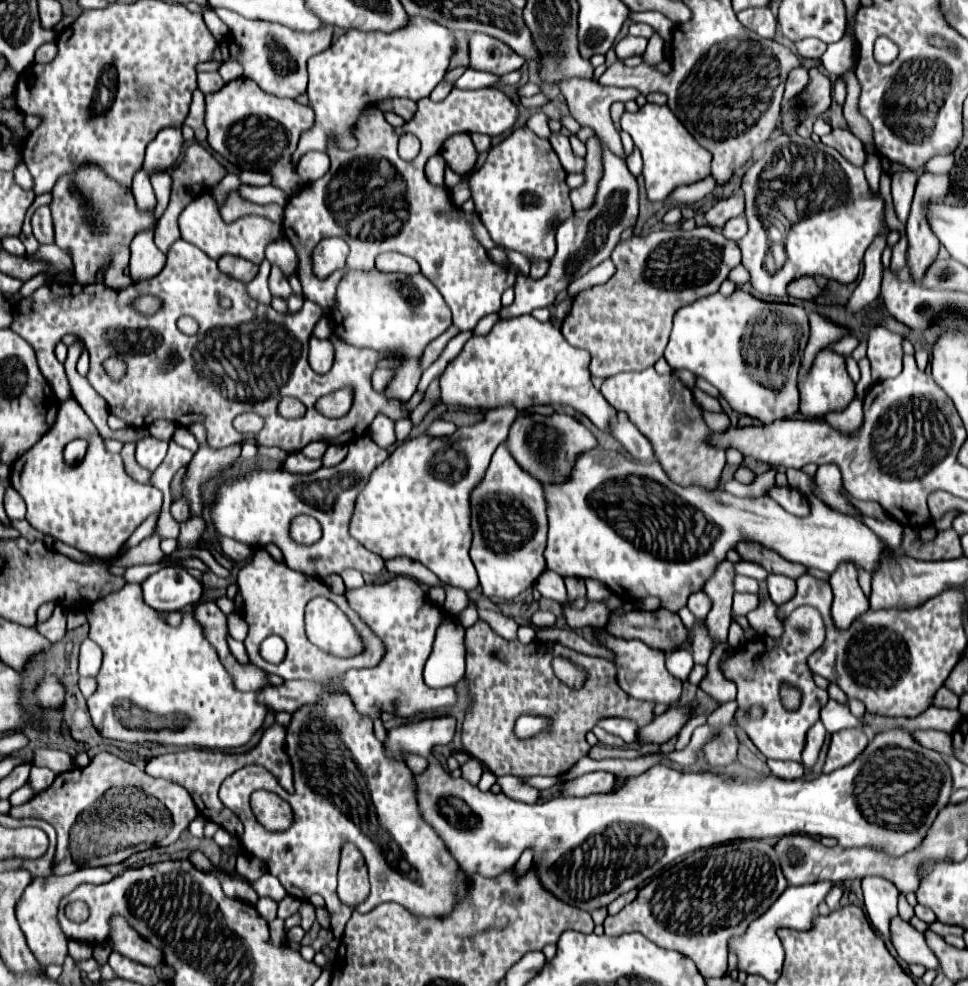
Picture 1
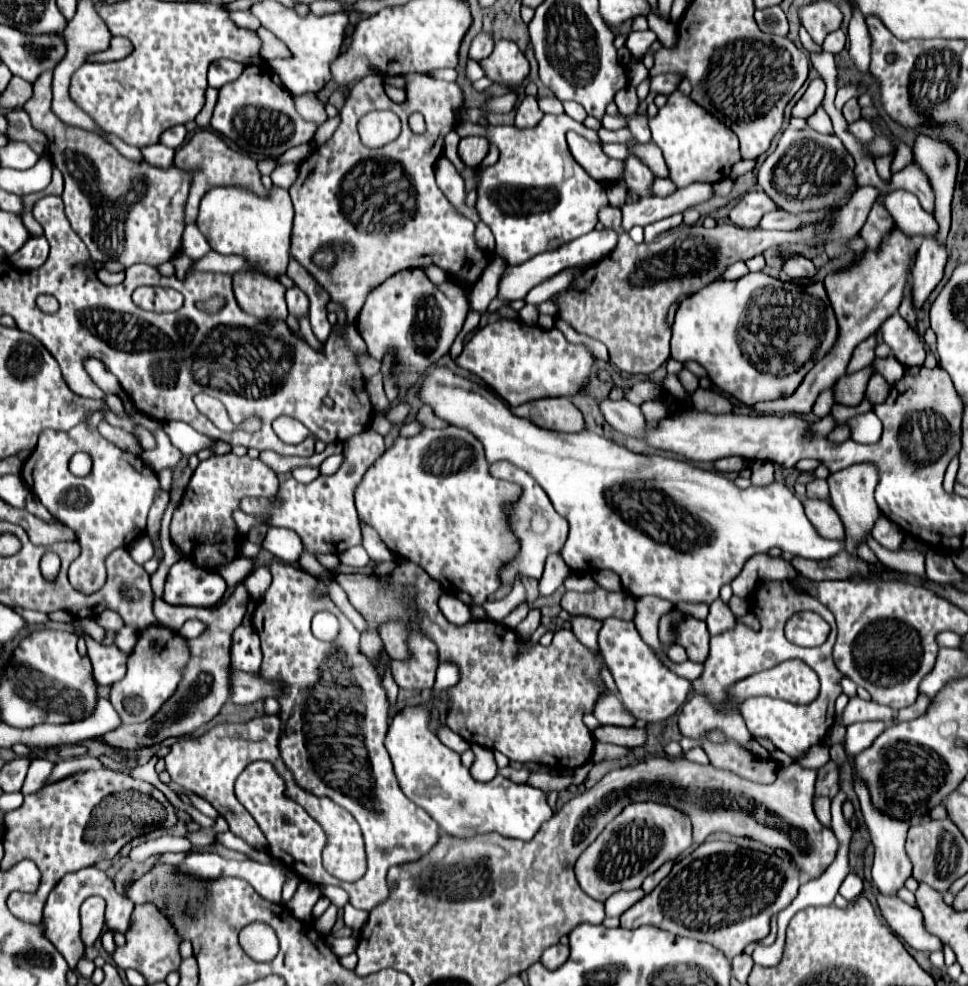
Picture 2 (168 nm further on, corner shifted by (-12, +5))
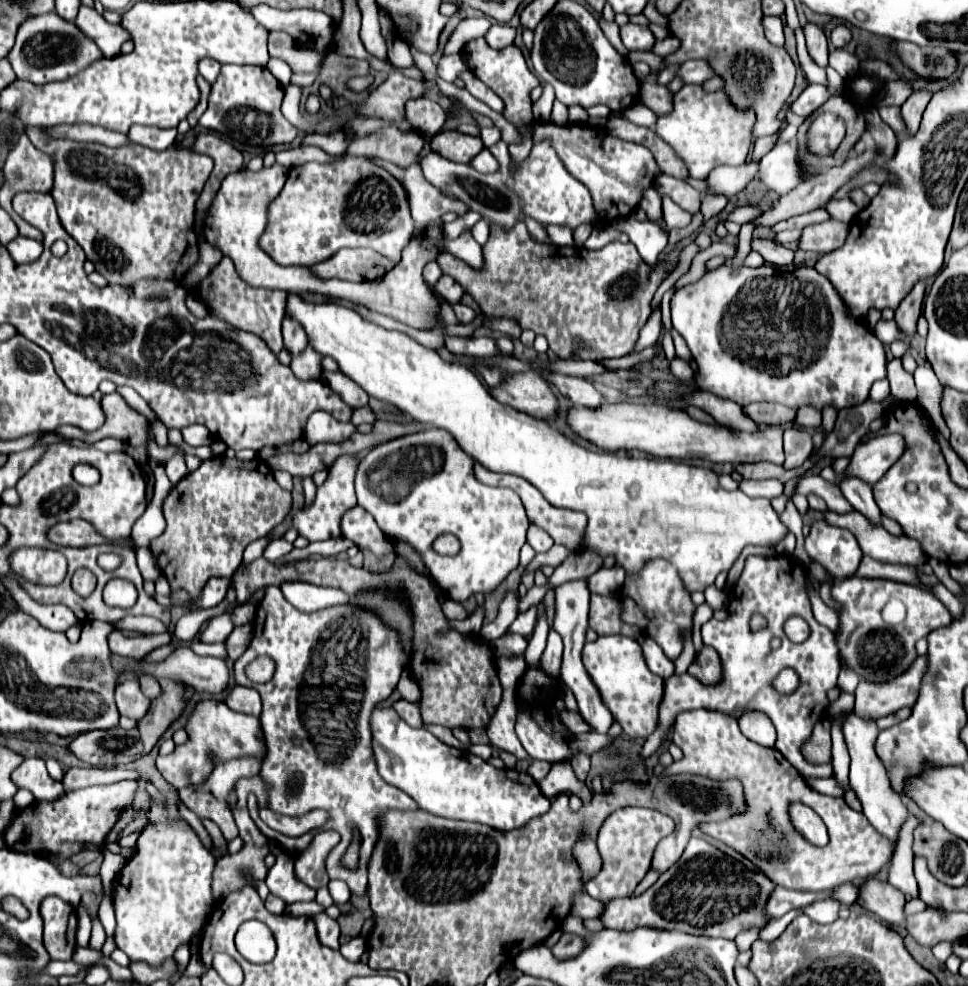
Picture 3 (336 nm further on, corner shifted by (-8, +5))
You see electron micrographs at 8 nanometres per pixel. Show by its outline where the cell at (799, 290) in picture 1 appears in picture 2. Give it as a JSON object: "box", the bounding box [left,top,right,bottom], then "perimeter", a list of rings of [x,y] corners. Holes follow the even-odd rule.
{"box":[783,255,817,279],"perimeter":[[[793,255],[789,259],[783,261],[783,271],[791,277],[791,279],[813,279],[817,275],[817,267],[813,265],[811,259],[801,257],[801,255]]]}

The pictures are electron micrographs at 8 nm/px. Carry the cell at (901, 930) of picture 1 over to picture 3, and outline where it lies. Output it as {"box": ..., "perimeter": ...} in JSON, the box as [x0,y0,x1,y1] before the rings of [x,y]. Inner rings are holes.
{"box":[857,877,905,927],"perimeter":[[[867,877],[867,881],[859,885],[857,903],[893,927],[905,927],[905,897],[887,881]]]}

